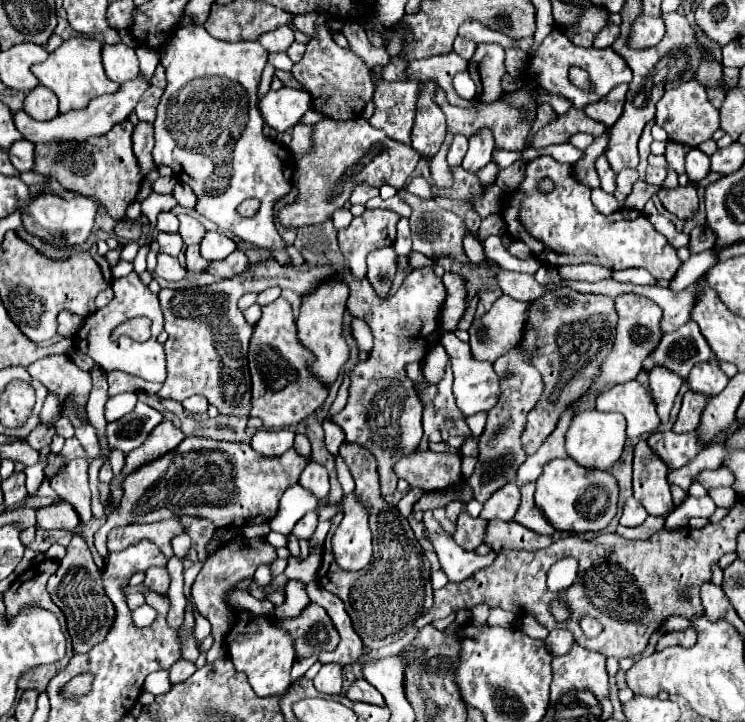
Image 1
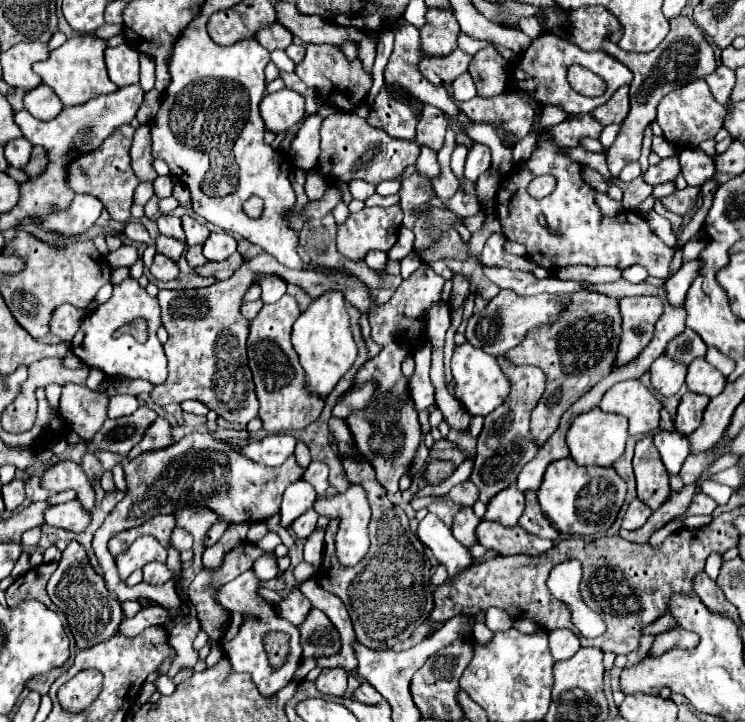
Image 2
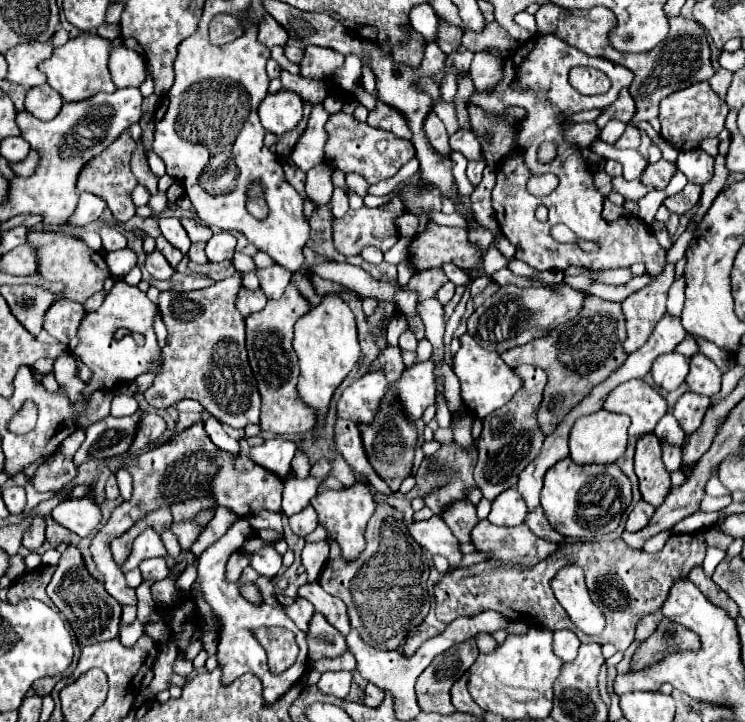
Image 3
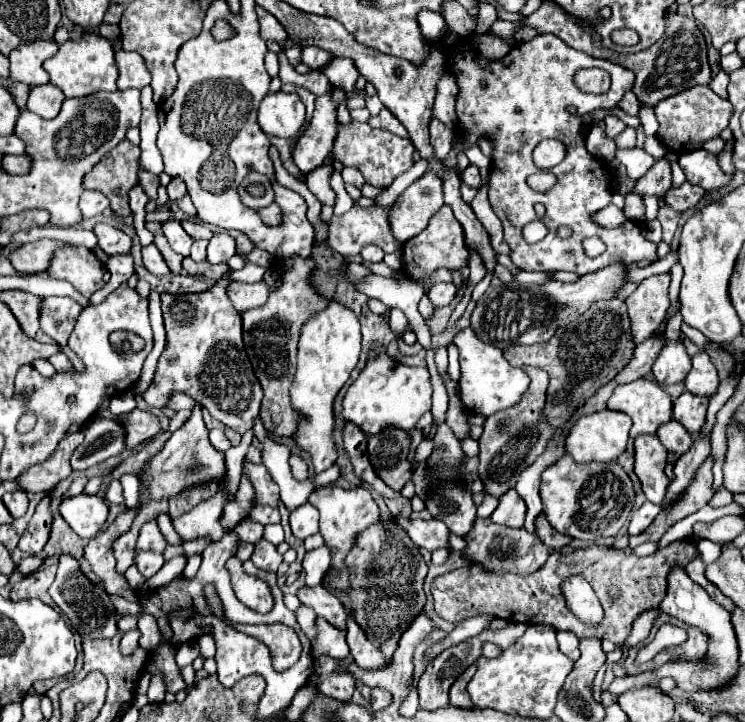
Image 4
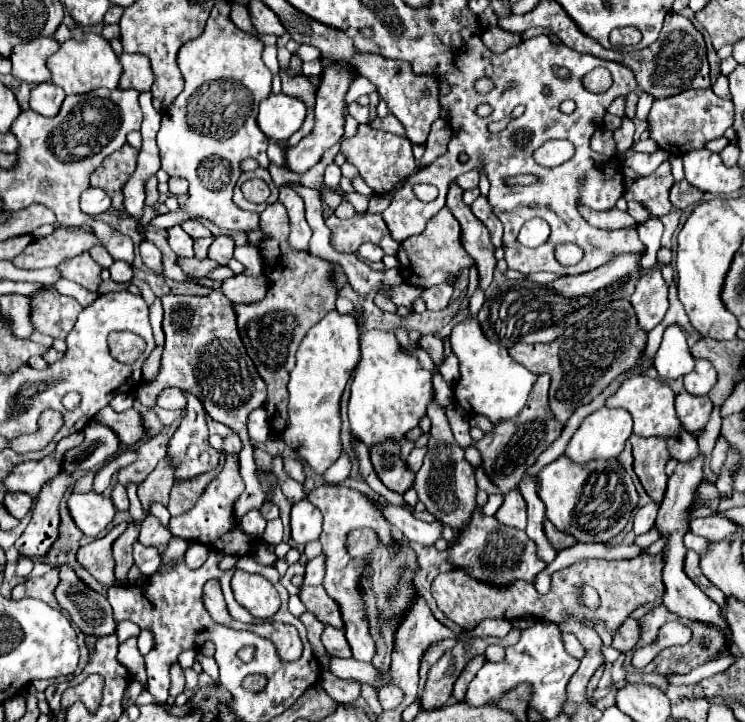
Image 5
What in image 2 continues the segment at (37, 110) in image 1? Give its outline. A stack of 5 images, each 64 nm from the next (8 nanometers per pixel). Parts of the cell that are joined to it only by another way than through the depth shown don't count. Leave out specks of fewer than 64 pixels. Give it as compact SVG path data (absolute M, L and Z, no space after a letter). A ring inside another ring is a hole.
M46 84L36 86L34 90L26 92L24 96L24 108L40 120L52 120L58 116L58 112L62 110L62 102L56 96L56 92L52 92L52 88L48 88Z

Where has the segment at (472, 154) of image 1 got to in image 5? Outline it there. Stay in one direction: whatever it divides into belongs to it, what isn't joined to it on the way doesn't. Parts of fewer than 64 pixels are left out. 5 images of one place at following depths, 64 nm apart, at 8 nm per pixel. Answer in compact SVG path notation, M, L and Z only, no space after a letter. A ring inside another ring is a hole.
M470 170L470 172L462 174L462 176L458 176L454 182L456 182L456 184L462 188L462 190L478 188L478 172L476 172L476 170Z

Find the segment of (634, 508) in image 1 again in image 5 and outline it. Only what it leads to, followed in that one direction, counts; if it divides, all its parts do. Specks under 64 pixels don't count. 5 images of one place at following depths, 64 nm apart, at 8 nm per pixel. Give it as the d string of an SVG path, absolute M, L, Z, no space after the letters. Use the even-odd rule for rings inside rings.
M650 502L644 508L640 508L634 516L634 534L644 534L656 524L656 514L658 514L658 504Z

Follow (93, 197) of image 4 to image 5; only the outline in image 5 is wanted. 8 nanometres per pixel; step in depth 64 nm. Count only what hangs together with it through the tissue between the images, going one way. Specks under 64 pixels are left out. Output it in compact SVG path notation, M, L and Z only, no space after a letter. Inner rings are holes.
M86 188L80 196L80 210L88 216L98 216L110 208L110 196L100 188Z

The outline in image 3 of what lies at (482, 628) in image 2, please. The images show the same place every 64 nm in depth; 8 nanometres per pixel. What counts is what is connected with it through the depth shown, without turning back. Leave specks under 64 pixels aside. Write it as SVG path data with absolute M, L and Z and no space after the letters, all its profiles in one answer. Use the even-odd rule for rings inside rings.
M478 634L476 642L478 642L478 648L482 654L490 654L496 648L496 640L490 634Z

